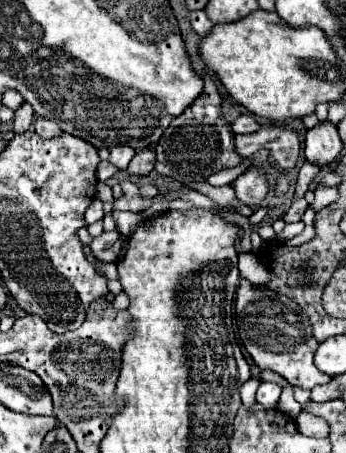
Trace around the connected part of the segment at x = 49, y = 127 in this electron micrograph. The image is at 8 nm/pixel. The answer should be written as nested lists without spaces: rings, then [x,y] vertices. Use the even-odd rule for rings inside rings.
[[[39,118],[36,123],[34,123],[36,131],[40,133],[43,139],[50,139],[50,137],[58,137],[62,131],[58,129],[57,123],[52,123],[52,121],[44,118]]]

